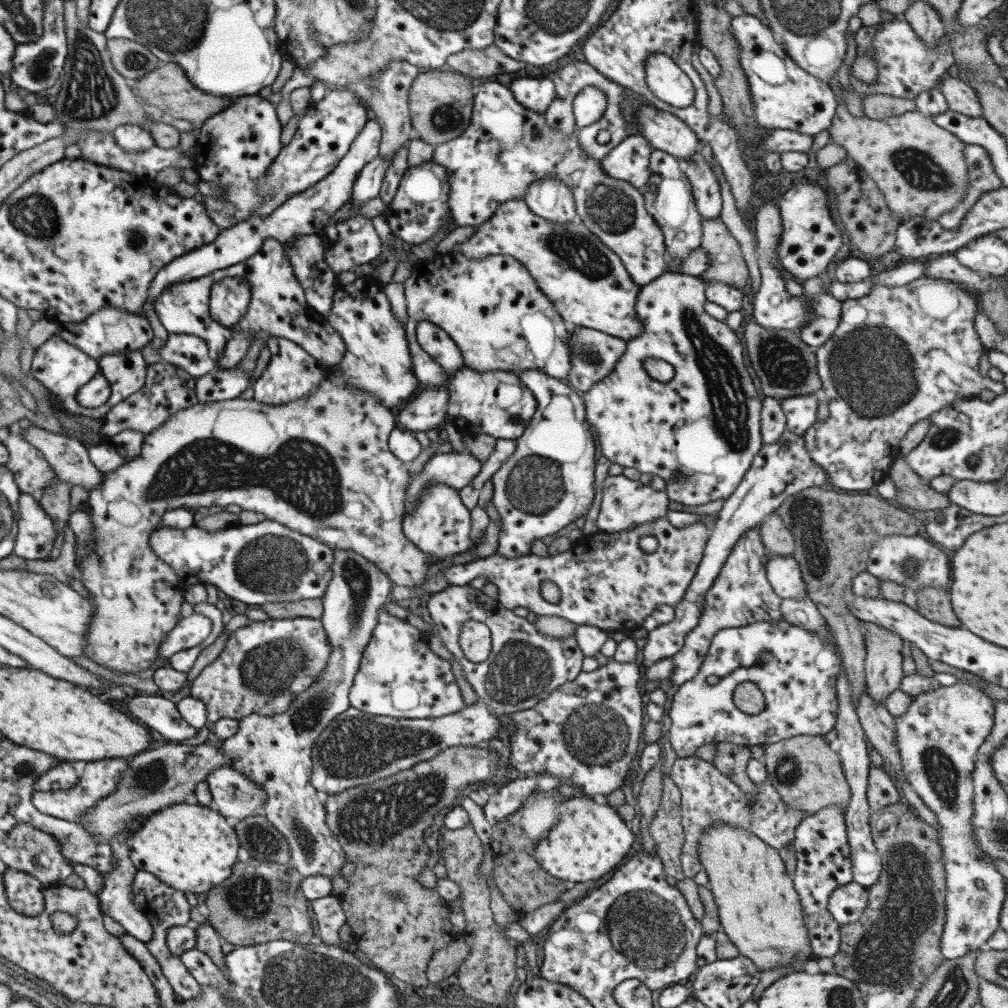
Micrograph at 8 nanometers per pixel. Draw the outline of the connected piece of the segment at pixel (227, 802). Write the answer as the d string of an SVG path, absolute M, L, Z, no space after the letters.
M231 766L211 772L205 782L209 784L209 792L213 798L209 808L225 820L245 820L265 814L267 792L263 790L263 786L249 780L245 774L233 770Z

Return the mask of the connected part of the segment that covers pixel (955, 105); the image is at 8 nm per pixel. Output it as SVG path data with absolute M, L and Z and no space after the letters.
M945 76L939 82L937 88L945 96L949 112L957 112L961 116L973 118L973 122L983 120L983 110L981 110L981 104L979 104L979 96L969 84L963 84L959 78L953 80L953 78Z

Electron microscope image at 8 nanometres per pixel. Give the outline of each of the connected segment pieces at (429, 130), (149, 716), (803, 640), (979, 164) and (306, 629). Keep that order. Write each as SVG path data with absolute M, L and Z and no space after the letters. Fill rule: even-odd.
M421 70L407 92L407 106L409 106L409 120L413 128L413 136L427 142L431 148L445 144L457 136L469 124L473 112L473 92L471 82L457 72L435 72L435 70Z
M141 694L137 698L121 696L121 708L127 716L135 718L145 728L161 734L167 742L183 742L195 738L199 730L193 730L179 714L177 704L159 694Z
M783 620L773 622L755 622L743 628L725 628L713 636L709 652L697 676L683 682L679 690L673 694L673 702L667 710L669 716L669 742L679 758L689 758L703 744L711 744L713 740L729 740L745 746L765 746L775 744L783 738L793 736L825 736L835 728L837 720L837 678L843 674L841 652L835 646L833 632L829 626L823 626L823 634L801 630L801 626L791 626ZM767 652L769 662L761 664L759 654ZM741 682L755 684L765 696L765 708L757 714L745 714L733 704L733 690Z
M973 144L965 146L965 164L969 166L969 186L971 188L967 190L967 196L953 212L949 212L937 220L941 224L941 228L947 232L961 228L965 214L971 212L971 208L979 202L981 196L1003 188L1001 180L995 174L995 168L991 164L989 154L981 146L973 146Z
M289 618L249 622L231 632L213 664L207 664L199 676L195 676L189 684L189 698L201 700L207 706L209 722L221 718L241 720L249 714L275 716L277 712L285 712L299 690L309 688L315 676L325 668L329 656L329 646L325 642L327 638L323 636L319 620Z

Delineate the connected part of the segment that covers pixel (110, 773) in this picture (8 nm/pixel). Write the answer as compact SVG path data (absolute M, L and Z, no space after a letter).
M99 760L99 762L87 762L83 776L77 778L75 784L67 786L67 788L59 788L59 790L47 790L47 792L33 792L31 800L33 806L53 818L61 818L67 822L77 822L79 816L93 808L101 798L105 798L105 794L109 794L111 790L115 790L115 784L121 780L121 772L127 768L129 760Z

